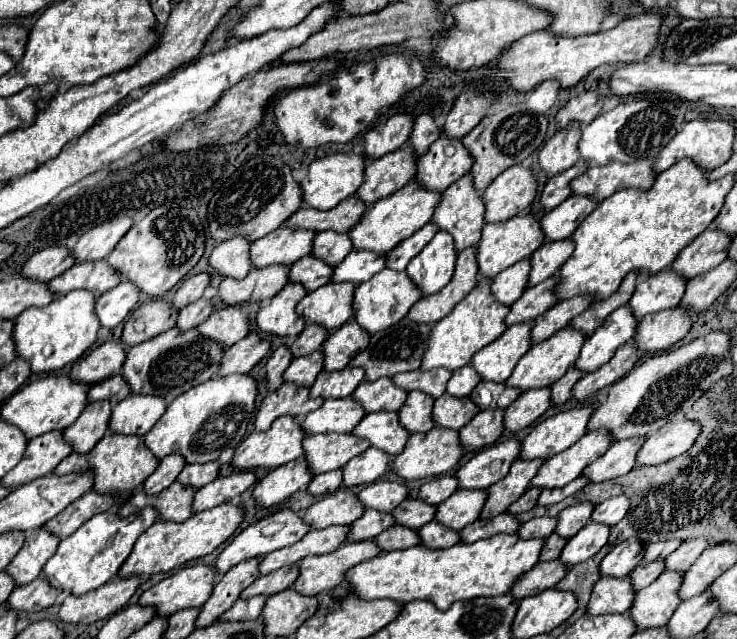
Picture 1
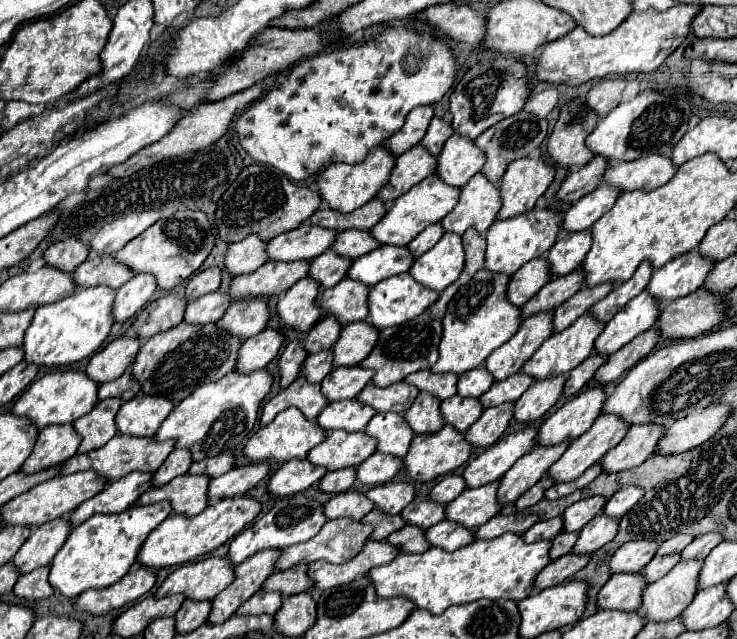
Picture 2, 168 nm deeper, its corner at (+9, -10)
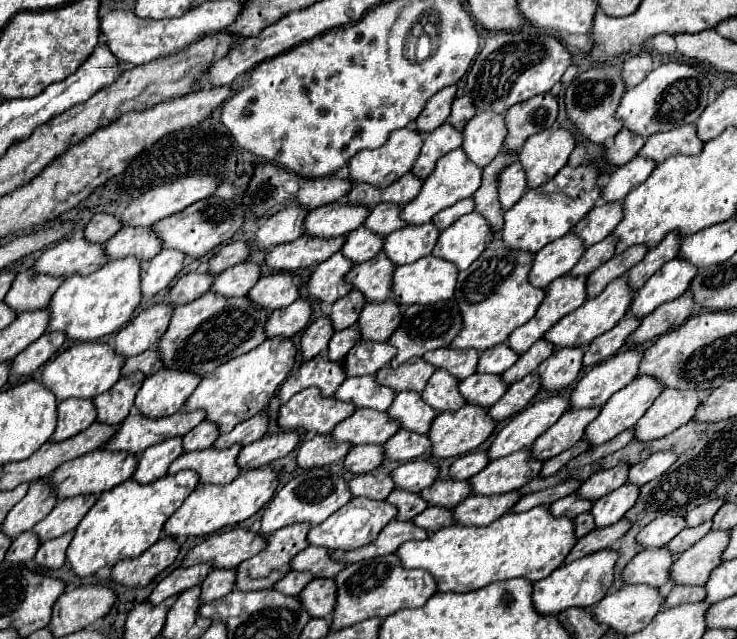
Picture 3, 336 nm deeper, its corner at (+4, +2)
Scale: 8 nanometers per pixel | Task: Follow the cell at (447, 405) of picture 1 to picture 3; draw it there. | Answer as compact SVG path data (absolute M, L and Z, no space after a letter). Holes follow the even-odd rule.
M473 374L459 382L459 392L467 404L475 404L481 408L493 406L509 386L501 382L499 376L487 374Z

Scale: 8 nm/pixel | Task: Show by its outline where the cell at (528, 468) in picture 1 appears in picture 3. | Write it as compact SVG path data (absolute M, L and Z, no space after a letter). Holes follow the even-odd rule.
M585 408L585 410L567 410L545 434L541 434L533 446L531 446L531 456L537 458L539 462L547 462L549 458L565 452L571 448L575 442L581 440L583 430L589 422L597 418L601 408Z

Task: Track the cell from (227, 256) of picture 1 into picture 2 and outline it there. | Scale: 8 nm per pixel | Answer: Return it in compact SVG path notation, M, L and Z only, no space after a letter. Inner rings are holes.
M252 234L240 242L230 244L226 254L226 270L234 276L238 274L250 274L258 270L262 264L268 262L268 256L264 256L266 240L260 240L260 236Z

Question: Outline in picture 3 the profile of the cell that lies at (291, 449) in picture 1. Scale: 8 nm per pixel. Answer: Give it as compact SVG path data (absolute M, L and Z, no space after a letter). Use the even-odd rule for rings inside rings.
M317 388L297 392L279 408L277 426L285 432L329 434L335 424L353 414L353 406L335 398L323 398Z

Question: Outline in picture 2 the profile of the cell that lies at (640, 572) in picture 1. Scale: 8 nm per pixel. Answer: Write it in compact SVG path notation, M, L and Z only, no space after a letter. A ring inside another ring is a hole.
M672 554L672 556L664 556L664 558L662 556L656 556L654 560L648 562L648 566L642 570L642 574L644 574L644 578L648 582L654 582L654 580L662 578L678 562L680 562L680 554Z

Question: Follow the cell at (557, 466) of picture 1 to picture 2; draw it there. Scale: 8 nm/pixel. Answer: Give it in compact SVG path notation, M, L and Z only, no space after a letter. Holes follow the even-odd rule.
M600 414L590 430L578 436L568 450L548 470L556 482L568 482L580 478L586 468L598 462L610 448L614 448L628 432L628 422L616 414Z

